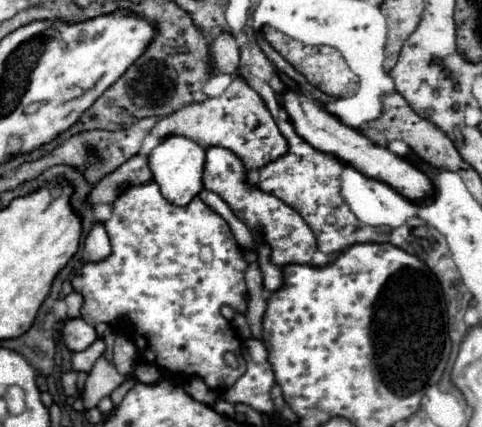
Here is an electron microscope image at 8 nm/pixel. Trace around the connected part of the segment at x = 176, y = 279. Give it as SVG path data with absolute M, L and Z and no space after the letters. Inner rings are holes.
M148 183L126 189L114 201L112 217L104 227L112 245L110 257L100 263L86 263L72 281L74 291L84 295L82 319L90 325L128 319L132 323L130 337L144 361L172 375L198 375L212 391L226 391L232 387L236 379L244 375L246 363L240 355L240 337L234 333L230 321L220 315L220 307L222 303L246 303L246 263L228 223L218 213L210 211L200 197L194 197L184 207L176 207L162 197L156 183ZM226 353L236 355L238 367L226 363Z

